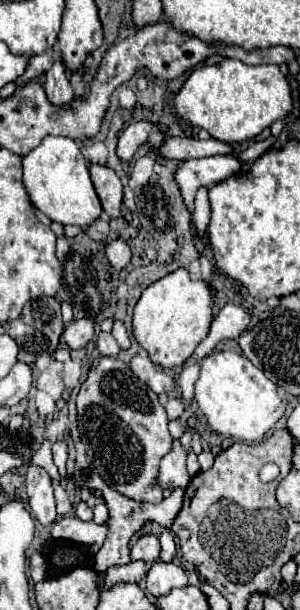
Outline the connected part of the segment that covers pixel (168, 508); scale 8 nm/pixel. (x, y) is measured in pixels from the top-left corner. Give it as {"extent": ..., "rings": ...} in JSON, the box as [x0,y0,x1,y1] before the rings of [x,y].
{"extent":[74,473,184,573],"rings":[[[88,473],[88,479],[82,481],[78,475],[74,475],[74,481],[76,485],[80,487],[88,487],[88,489],[96,489],[102,493],[106,505],[108,505],[108,511],[110,511],[110,529],[108,529],[108,537],[104,541],[104,545],[100,547],[100,551],[96,553],[96,565],[94,569],[98,569],[100,573],[104,573],[108,567],[112,565],[124,565],[124,563],[130,563],[130,547],[128,547],[128,541],[130,537],[144,525],[144,521],[156,521],[156,523],[162,523],[166,527],[172,525],[174,517],[178,515],[178,509],[182,507],[182,497],[184,497],[184,489],[174,489],[172,495],[168,499],[164,499],[162,503],[158,505],[152,505],[152,503],[138,503],[138,501],[132,501],[128,497],[124,497],[122,493],[110,489],[96,473]]]}

